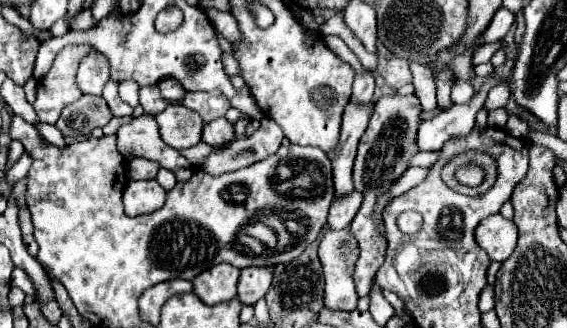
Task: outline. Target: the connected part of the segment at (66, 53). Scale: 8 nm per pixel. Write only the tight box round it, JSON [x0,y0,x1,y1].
[33,46,91,124]

